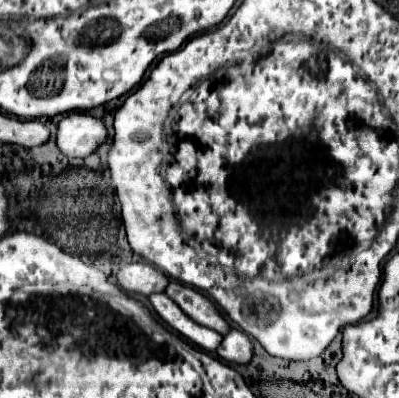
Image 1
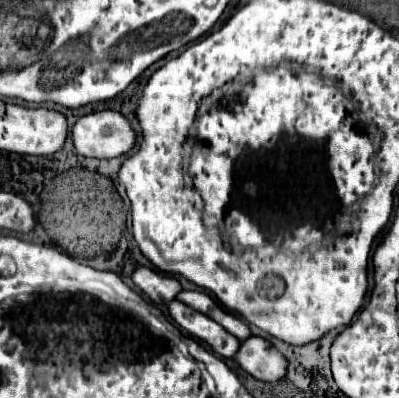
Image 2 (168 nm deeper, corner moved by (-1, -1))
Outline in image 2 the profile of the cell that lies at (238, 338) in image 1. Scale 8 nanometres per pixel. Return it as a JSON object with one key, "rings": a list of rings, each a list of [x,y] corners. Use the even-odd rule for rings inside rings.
{"rings":[[[254,335],[240,343],[234,361],[260,381],[278,381],[286,373],[284,357],[266,339]]]}

